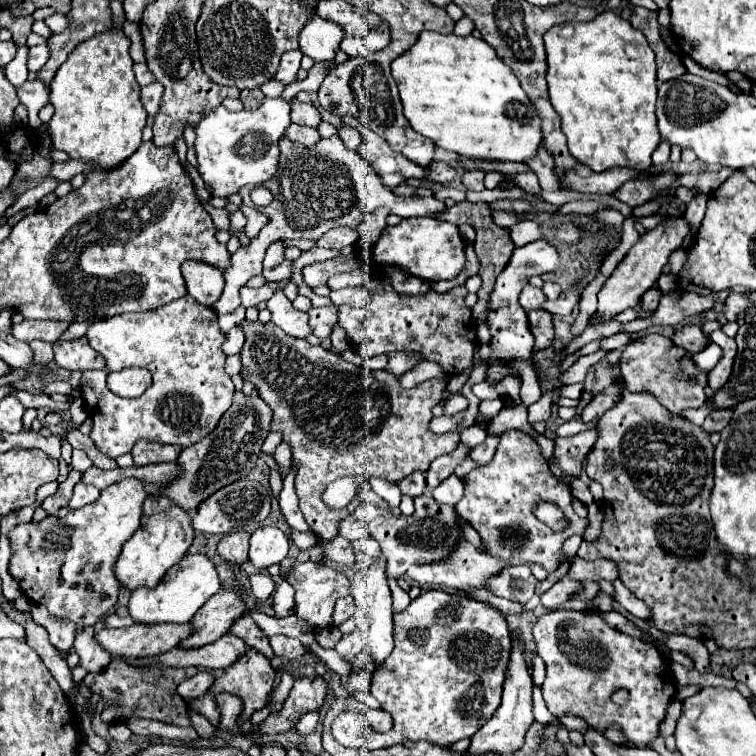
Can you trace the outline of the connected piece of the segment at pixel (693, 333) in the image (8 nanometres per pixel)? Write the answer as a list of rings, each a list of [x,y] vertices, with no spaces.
[[[685,326],[683,330],[677,330],[673,334],[673,340],[677,346],[681,346],[689,352],[701,352],[705,346],[711,344],[699,326]]]

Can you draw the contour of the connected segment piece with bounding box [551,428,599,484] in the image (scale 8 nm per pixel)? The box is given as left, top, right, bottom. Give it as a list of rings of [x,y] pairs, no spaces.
[[[593,428],[587,432],[575,434],[575,436],[555,438],[557,460],[551,464],[551,470],[555,472],[555,476],[559,476],[561,480],[567,480],[567,484],[571,482],[569,476],[579,476],[583,460],[589,454],[589,450],[593,448],[597,434],[599,434],[599,430]]]

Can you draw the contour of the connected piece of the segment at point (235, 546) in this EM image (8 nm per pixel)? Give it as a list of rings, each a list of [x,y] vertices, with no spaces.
[[[243,530],[223,536],[217,546],[219,556],[231,564],[247,562],[247,550],[249,550],[249,534]]]

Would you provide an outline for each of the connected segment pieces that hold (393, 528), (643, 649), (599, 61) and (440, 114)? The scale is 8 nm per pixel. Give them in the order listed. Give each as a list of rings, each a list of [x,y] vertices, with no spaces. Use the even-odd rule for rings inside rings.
[[[417,496],[415,498],[415,514],[413,516],[391,516],[377,518],[367,528],[369,534],[381,544],[381,550],[387,556],[387,566],[391,578],[399,578],[413,564],[427,564],[427,560],[439,560],[439,556],[447,556],[447,548],[455,544],[455,540],[463,538],[457,522],[455,508],[443,506],[433,500],[433,496]]]
[[[561,608],[549,610],[537,620],[533,626],[533,638],[547,668],[543,698],[553,716],[581,716],[599,732],[603,732],[607,724],[615,722],[623,728],[629,744],[637,748],[647,746],[647,740],[659,736],[659,724],[677,692],[677,684],[671,674],[669,660],[655,644],[611,628],[595,612]],[[621,688],[629,692],[629,700],[623,706],[611,700],[611,694]]]
[[[603,12],[591,22],[571,22],[571,26],[573,26],[573,36],[571,38],[559,36],[559,30],[563,26],[555,26],[555,28],[551,28],[545,34],[545,50],[547,50],[547,76],[545,78],[547,78],[547,86],[549,86],[549,98],[551,98],[553,108],[561,116],[561,128],[563,128],[563,132],[567,136],[567,146],[569,146],[571,156],[577,162],[581,162],[587,168],[591,168],[593,172],[605,172],[605,170],[611,170],[611,168],[635,168],[635,170],[647,172],[653,166],[651,154],[657,150],[657,146],[661,142],[661,136],[659,136],[659,130],[657,130],[657,118],[655,118],[655,102],[657,102],[655,52],[651,50],[651,46],[647,44],[645,36],[637,28],[633,28],[627,20],[615,16],[613,12]]]
[[[423,32],[419,36],[419,40],[403,54],[399,56],[397,60],[393,60],[391,64],[391,76],[399,88],[399,94],[401,94],[401,102],[403,102],[403,114],[405,118],[409,120],[411,128],[415,132],[419,132],[421,136],[425,138],[431,138],[439,148],[445,148],[449,152],[455,152],[459,156],[465,156],[465,158],[487,158],[487,160],[509,160],[509,162],[523,162],[527,164],[531,158],[537,156],[537,150],[543,142],[543,132],[541,132],[541,118],[535,110],[535,106],[529,102],[527,94],[523,92],[521,88],[521,82],[517,80],[517,76],[511,72],[511,68],[507,68],[507,64],[503,64],[503,60],[497,56],[495,48],[489,46],[483,38],[473,38],[473,36],[465,36],[465,38],[459,38],[455,34],[439,34],[439,32]]]

